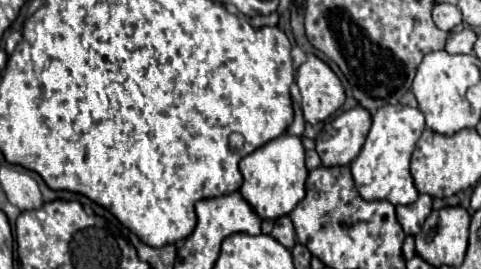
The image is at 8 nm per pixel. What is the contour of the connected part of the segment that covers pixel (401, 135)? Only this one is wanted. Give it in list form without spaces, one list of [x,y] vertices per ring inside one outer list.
[[[384,105],[372,115],[372,127],[360,155],[350,163],[356,189],[362,199],[384,199],[392,205],[410,205],[418,199],[418,191],[410,177],[410,157],[424,131],[424,115],[408,105]]]

